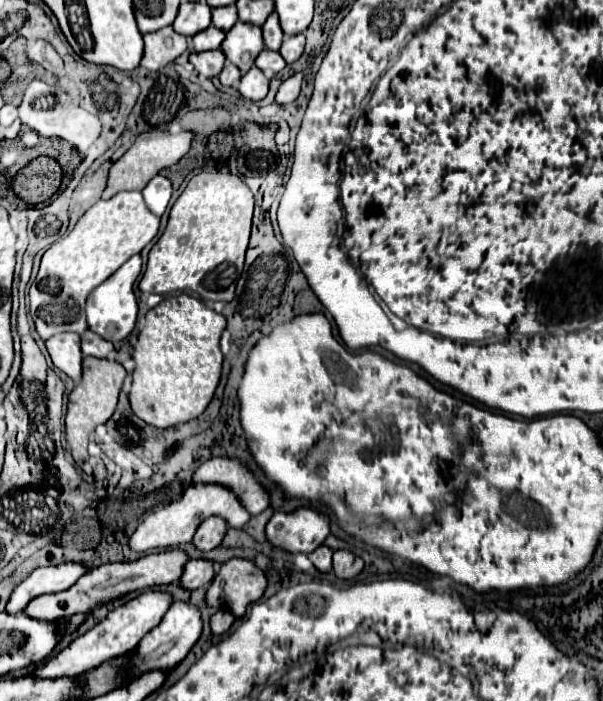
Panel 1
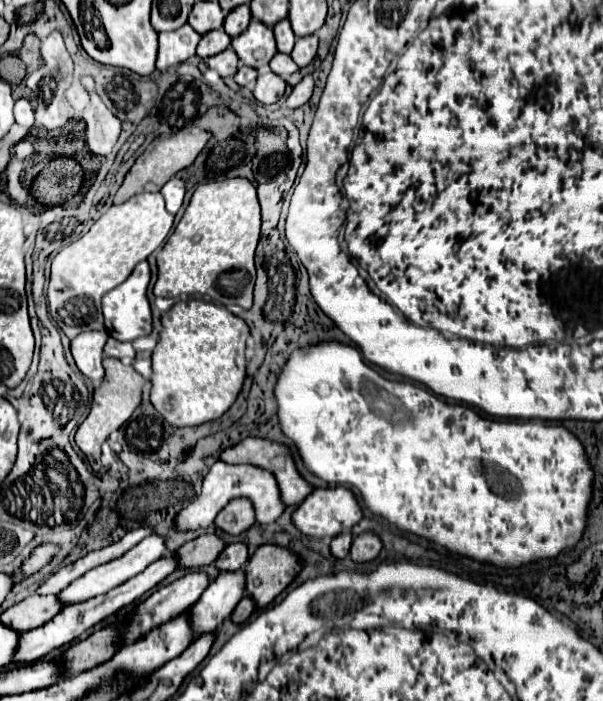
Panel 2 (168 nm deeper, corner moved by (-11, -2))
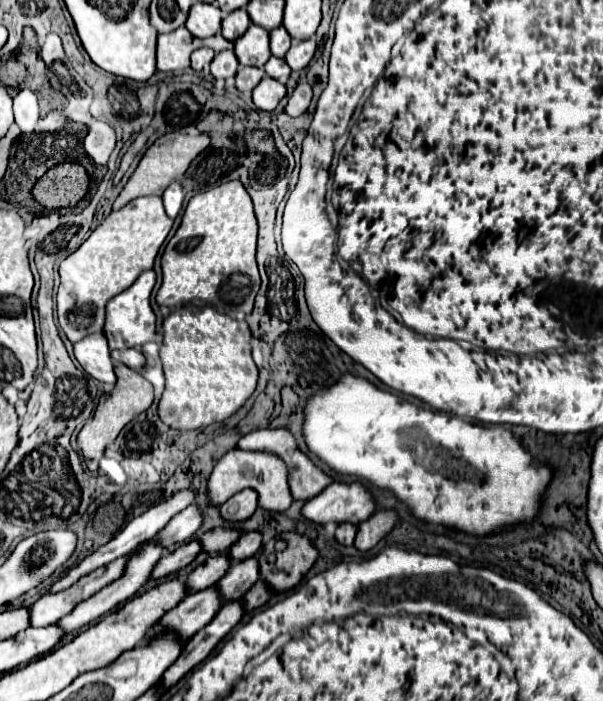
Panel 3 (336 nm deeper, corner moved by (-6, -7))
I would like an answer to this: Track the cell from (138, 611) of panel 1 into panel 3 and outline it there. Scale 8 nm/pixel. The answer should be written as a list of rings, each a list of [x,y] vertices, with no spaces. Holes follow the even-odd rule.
[[[216,554],[210,556],[202,566],[198,566],[188,578],[186,586],[188,590],[202,590],[212,584],[216,584],[230,568],[230,556],[228,554]]]

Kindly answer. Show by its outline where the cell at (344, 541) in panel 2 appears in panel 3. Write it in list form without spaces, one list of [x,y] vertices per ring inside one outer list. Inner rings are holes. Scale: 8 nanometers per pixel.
[[[338,524],[338,528],[336,528],[336,540],[340,544],[344,544],[344,546],[350,546],[354,542],[356,530],[358,530],[356,524]]]

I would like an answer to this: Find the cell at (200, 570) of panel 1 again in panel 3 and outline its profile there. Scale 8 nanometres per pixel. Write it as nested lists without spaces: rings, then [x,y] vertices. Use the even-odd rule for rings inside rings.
[[[254,530],[254,532],[244,532],[238,538],[238,542],[234,542],[234,546],[230,546],[228,552],[230,552],[232,560],[240,562],[244,558],[254,556],[260,550],[260,546],[262,546],[262,534],[258,530]]]

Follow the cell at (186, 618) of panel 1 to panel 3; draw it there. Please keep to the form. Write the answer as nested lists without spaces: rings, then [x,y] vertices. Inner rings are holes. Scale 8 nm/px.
[[[246,558],[242,562],[232,562],[228,574],[218,582],[222,598],[228,600],[240,600],[250,586],[260,578],[260,568],[258,568],[258,558]]]

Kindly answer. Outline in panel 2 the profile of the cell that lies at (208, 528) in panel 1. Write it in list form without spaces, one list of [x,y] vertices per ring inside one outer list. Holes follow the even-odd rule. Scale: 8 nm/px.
[[[233,499],[215,519],[215,527],[229,535],[241,535],[253,523],[255,523],[255,513],[249,499]]]

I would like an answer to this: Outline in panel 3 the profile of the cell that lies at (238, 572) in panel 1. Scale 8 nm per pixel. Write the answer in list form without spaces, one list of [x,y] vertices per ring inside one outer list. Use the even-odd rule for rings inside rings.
[[[288,532],[284,534],[284,538],[288,540],[288,548],[284,552],[276,552],[272,540],[258,554],[260,576],[276,592],[294,588],[318,560],[318,550],[314,548],[308,536],[302,536],[298,532]],[[270,554],[276,554],[276,562],[268,562]]]

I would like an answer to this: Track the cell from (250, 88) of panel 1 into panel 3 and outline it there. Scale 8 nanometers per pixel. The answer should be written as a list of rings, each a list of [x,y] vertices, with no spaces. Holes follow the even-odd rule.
[[[264,76],[262,82],[254,88],[254,104],[260,110],[274,110],[284,96],[286,96],[286,86],[270,76]]]

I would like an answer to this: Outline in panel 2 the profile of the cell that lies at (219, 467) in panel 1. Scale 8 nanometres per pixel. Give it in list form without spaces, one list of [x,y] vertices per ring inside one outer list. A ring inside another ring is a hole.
[[[249,437],[221,453],[221,459],[229,465],[255,465],[259,469],[267,469],[273,473],[279,483],[279,491],[283,497],[283,505],[299,505],[309,493],[311,487],[299,477],[295,463],[289,455],[289,449],[281,443],[273,443],[267,439]]]

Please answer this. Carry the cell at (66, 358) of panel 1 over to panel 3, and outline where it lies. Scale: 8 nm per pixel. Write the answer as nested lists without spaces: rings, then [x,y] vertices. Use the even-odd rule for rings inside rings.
[[[92,334],[82,338],[78,344],[74,344],[74,354],[80,366],[96,380],[104,384],[114,384],[116,374],[114,374],[114,364],[110,358],[108,342],[102,334]]]

